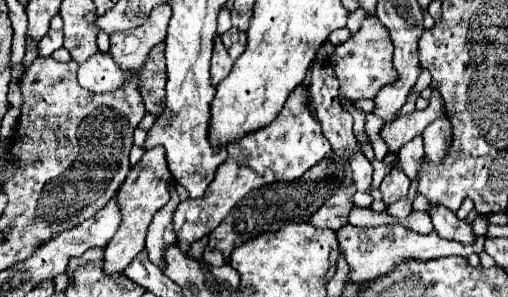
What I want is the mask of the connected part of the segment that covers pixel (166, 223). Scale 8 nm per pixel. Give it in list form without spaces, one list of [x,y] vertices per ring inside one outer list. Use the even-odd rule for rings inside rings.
[[[169,179],[169,191],[171,191],[171,199],[153,217],[153,221],[149,225],[149,233],[147,233],[149,261],[153,261],[159,267],[163,265],[165,247],[169,247],[171,243],[177,241],[177,235],[173,231],[173,213],[175,213],[177,205],[179,205],[179,195],[175,191],[175,181],[173,179]]]

